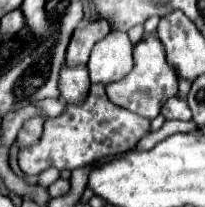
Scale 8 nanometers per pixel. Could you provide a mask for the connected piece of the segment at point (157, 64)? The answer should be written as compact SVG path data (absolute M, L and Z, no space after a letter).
M150 33L140 43L136 43L132 71L122 81L106 85L106 93L114 105L124 107L146 119L154 119L160 113L162 105L170 97L178 95L178 73L174 73L174 65L166 61L166 51L162 49L162 43L156 39L156 33Z

